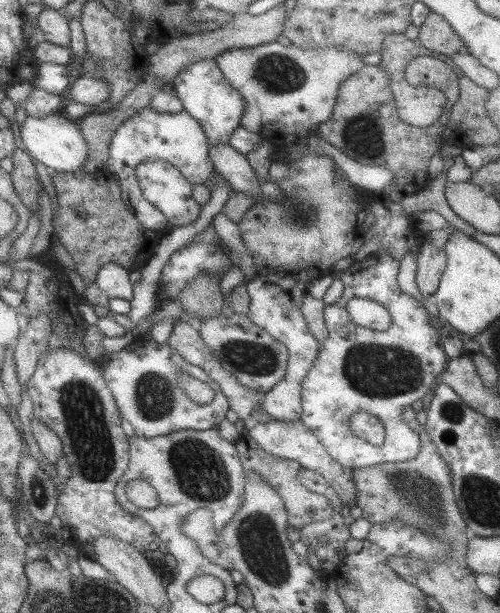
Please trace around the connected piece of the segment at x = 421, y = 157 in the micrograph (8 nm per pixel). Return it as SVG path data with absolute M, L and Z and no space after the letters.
M364 65L337 88L336 103L331 116L314 128L313 134L360 164L382 166L390 170L394 178L387 194L393 201L399 201L404 195L426 189L429 179L425 165L434 153L435 141L448 116L448 109L445 109L428 127L410 126L401 122L389 88L388 73L378 65Z

